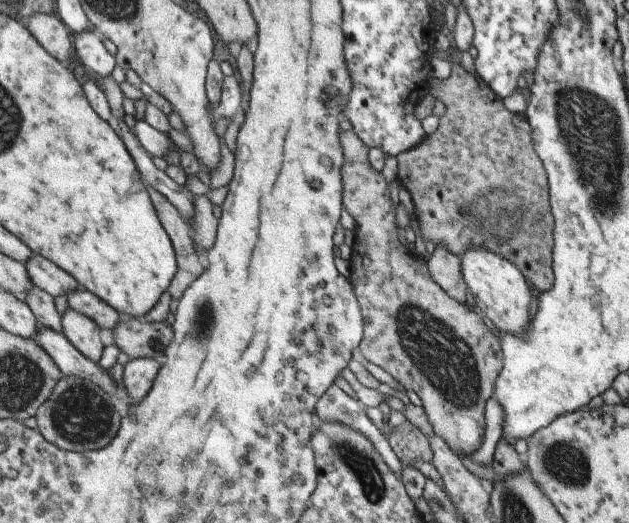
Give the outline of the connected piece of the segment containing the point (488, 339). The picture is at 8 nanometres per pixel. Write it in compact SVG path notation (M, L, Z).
M352 130L340 132L340 147L342 147L342 157L344 157L344 163L342 164L342 169L340 169L342 181L341 205L343 208L345 207L348 215L350 215L355 222L355 238L348 258L350 263L349 280L351 282L352 291L355 293L363 321L361 340L356 349L355 356L361 360L365 359L370 361L370 363L374 363L374 365L378 365L382 371L386 371L390 377L393 377L405 389L416 393L424 409L426 419L428 419L428 423L430 427L432 427L433 433L444 440L444 443L446 443L456 455L466 455L469 457L478 449L478 445L482 443L484 435L484 407L486 401L493 396L494 382L496 381L496 376L500 373L500 369L502 369L502 353L499 338L495 332L490 332L490 325L482 314L476 314L470 308L464 306L464 304L454 301L452 297L448 297L448 294L444 293L444 290L439 285L436 285L436 282L432 279L432 275L428 273L424 260L408 252L400 245L397 237L399 228L395 223L396 205L394 206L392 204L384 177L372 169L368 162L367 155L369 148L364 147L364 143L356 137L356 133Z

